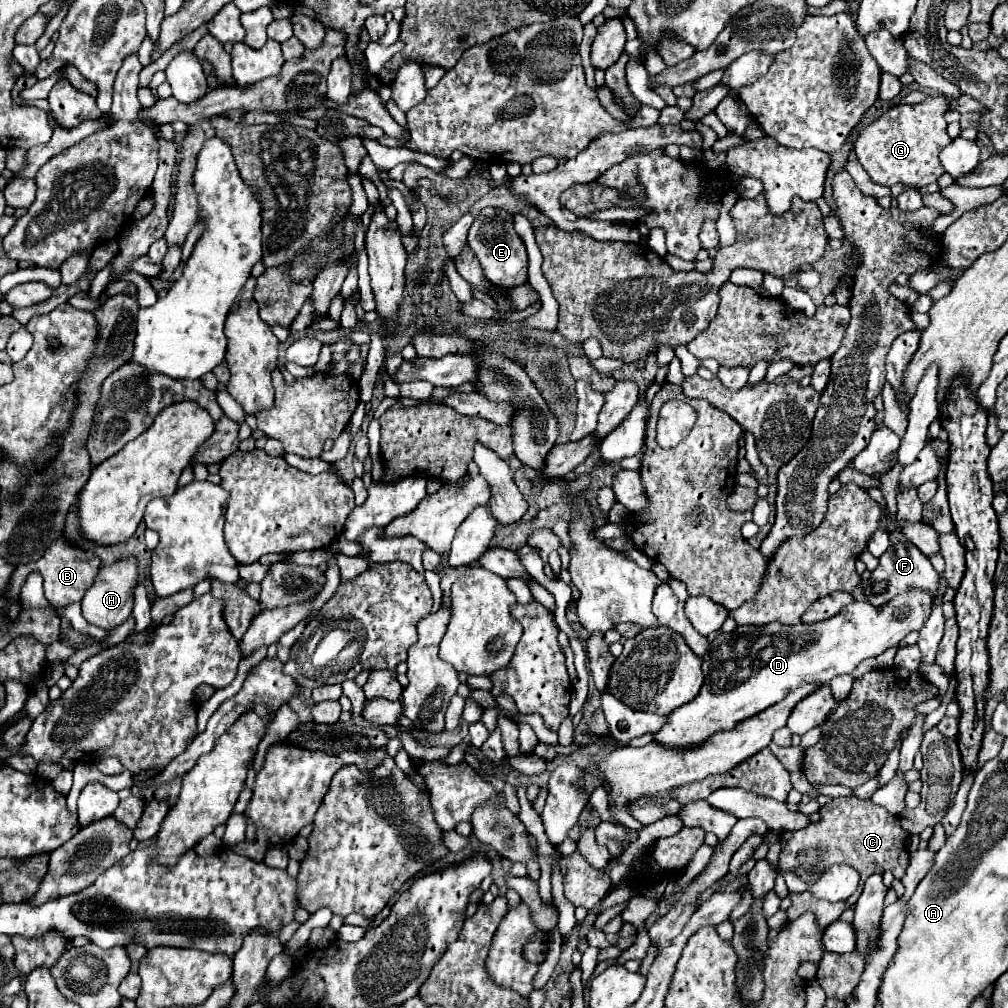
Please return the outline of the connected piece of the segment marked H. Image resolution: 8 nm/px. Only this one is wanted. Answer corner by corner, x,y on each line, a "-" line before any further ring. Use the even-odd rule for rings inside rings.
134,555
102,567
96,581
92,583
92,587
86,591
86,595
82,599
84,619
102,629
114,629
114,627
122,625
130,617
132,607
134,607
134,587
138,585
138,575
140,575
138,559

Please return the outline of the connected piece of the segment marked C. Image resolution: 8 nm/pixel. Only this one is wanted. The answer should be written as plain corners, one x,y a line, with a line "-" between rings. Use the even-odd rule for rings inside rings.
858,797
833,798
830,803
820,809
820,813
822,818
818,823
812,823
800,831
782,833
782,837
780,837
780,843
782,843
780,869
790,869
790,871
796,869
798,867
798,851
822,847
828,839
828,853
820,853
820,857
826,861
826,865
846,863
846,865
852,865
854,869
858,869
860,885
872,873
892,871
896,879
900,879
906,873
908,857
910,857
908,849
906,849
908,833
900,827
900,819
896,815
888,813
884,807
880,807
872,801
862,801

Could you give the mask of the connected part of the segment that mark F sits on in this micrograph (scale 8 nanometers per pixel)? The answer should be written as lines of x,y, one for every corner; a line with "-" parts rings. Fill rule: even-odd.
892,531
890,533
890,547
880,557
880,565
876,567
876,571
872,571
872,577
868,581
862,581
852,591
852,597
856,601
870,601
872,605
884,605
892,597
908,591
908,589
928,591
928,593
932,593
932,599
934,599
938,595
938,591
940,591
940,575
934,571
930,559
916,545
912,545
900,531
-
872,585
878,585
876,587
878,591
874,591

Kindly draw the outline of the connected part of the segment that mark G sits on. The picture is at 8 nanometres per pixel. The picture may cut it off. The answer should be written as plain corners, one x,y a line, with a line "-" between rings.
928,97
916,105
896,105
886,111
876,123
868,125
856,141
856,157
866,169
866,173
878,183
892,187
904,183
908,187
924,187
934,183
942,173
938,153
952,141
946,133
944,113
948,103
944,97

